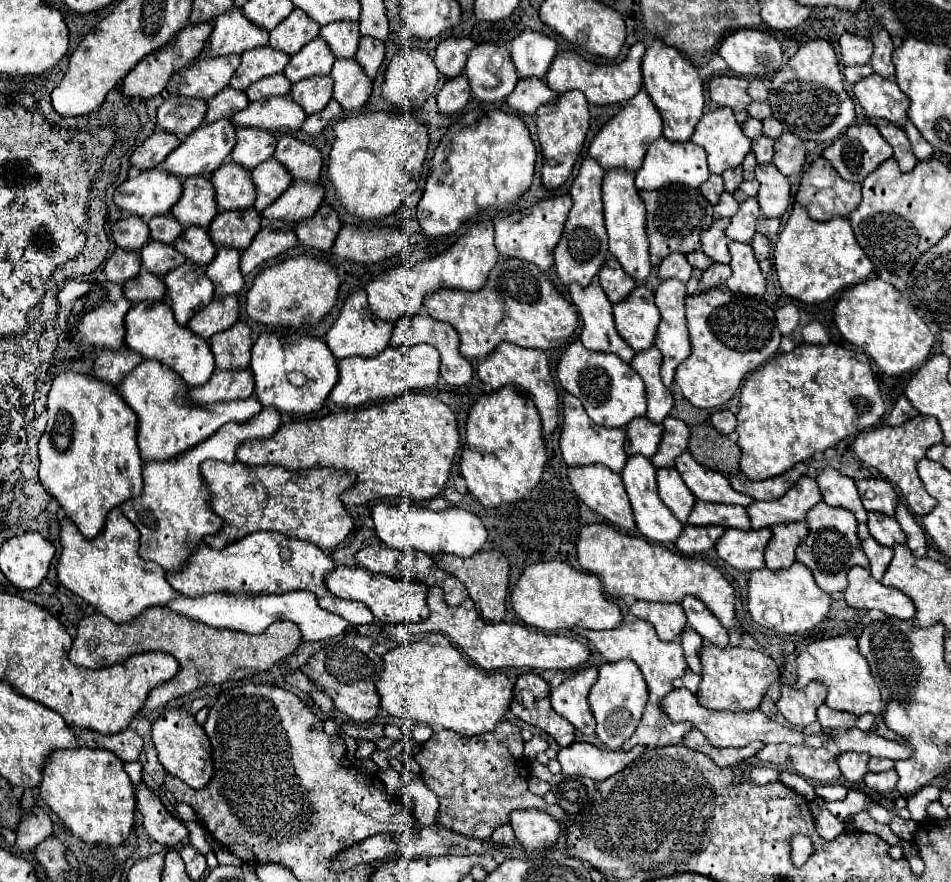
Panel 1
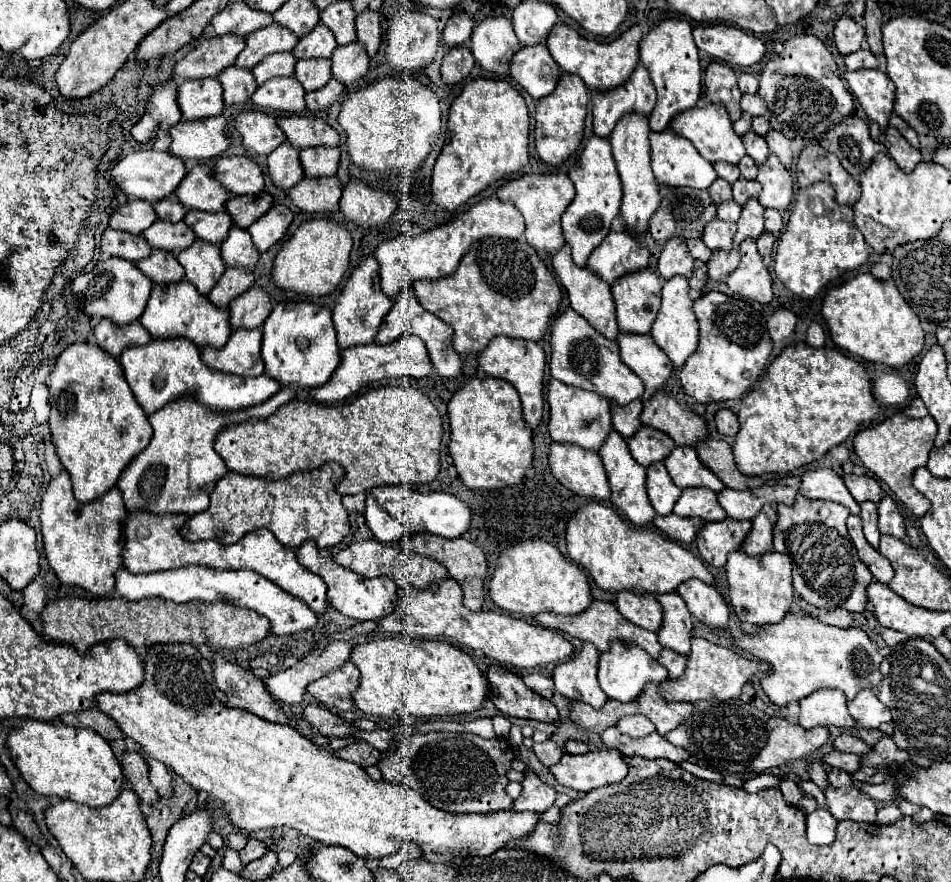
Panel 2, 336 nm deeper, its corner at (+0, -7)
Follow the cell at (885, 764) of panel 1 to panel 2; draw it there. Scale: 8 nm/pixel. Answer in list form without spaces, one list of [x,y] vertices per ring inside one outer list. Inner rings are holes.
[[[832,751],[830,755],[824,757],[824,761],[830,767],[846,771],[848,775],[854,775],[860,769],[860,757],[858,755],[850,755],[850,753],[836,753],[836,751]]]

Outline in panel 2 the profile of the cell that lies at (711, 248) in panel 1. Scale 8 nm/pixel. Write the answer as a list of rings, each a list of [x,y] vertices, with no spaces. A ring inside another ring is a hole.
[[[714,219],[706,225],[702,241],[712,251],[730,251],[734,233],[736,233],[736,223],[726,223],[726,221]]]

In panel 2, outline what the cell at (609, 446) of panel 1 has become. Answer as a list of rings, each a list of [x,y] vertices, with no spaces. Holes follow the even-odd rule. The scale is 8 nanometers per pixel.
[[[556,379],[548,385],[548,403],[550,403],[550,437],[556,443],[572,443],[586,451],[600,451],[604,441],[612,431],[610,421],[610,403],[590,391],[568,387]]]

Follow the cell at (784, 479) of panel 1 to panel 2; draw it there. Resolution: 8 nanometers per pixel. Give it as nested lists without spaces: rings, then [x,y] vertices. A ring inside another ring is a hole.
[[[712,431],[704,443],[696,445],[696,453],[698,453],[700,461],[714,475],[718,475],[728,489],[746,491],[746,489],[758,489],[764,485],[764,479],[746,477],[738,471],[734,457],[732,457],[732,447],[726,441],[722,441],[722,435],[718,435],[716,431]]]

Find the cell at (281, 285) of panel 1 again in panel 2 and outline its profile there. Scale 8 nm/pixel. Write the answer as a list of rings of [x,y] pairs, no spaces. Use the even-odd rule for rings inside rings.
[[[312,219],[302,223],[296,233],[282,245],[274,259],[272,281],[278,289],[292,291],[304,297],[324,297],[342,281],[350,265],[352,237],[344,225],[328,219]]]

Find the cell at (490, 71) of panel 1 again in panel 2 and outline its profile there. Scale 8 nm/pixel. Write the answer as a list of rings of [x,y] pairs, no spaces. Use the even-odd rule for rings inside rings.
[[[488,17],[480,21],[470,37],[470,51],[476,63],[498,77],[508,75],[510,61],[518,49],[518,37],[506,17]]]

